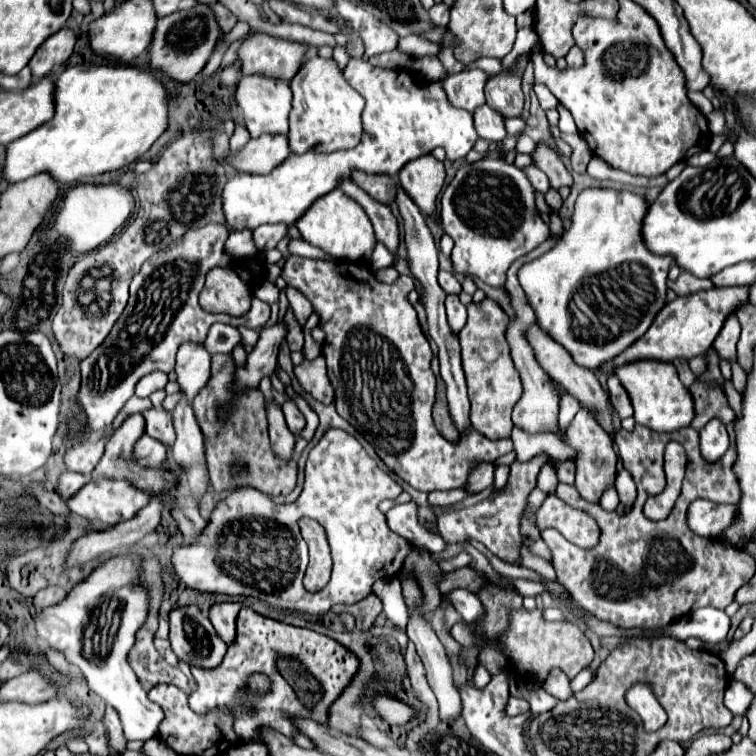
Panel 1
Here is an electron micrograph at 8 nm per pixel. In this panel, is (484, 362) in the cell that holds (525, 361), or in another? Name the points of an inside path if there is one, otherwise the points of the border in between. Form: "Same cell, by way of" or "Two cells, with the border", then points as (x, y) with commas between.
Two cells, with the border (509, 320), (507, 340), (510, 344), (512, 359), (520, 372), (521, 380), (523, 380), (523, 395), (519, 403), (516, 403), (511, 416)

